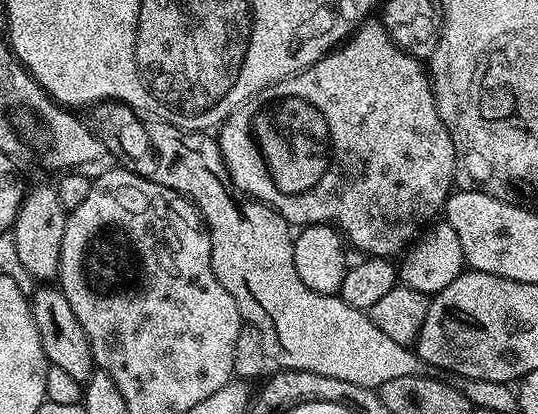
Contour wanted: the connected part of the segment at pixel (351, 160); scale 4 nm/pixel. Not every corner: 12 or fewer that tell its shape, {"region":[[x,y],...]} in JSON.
{"region":[[364,21],[218,124],[240,191],[395,257],[444,210],[428,68]]}

